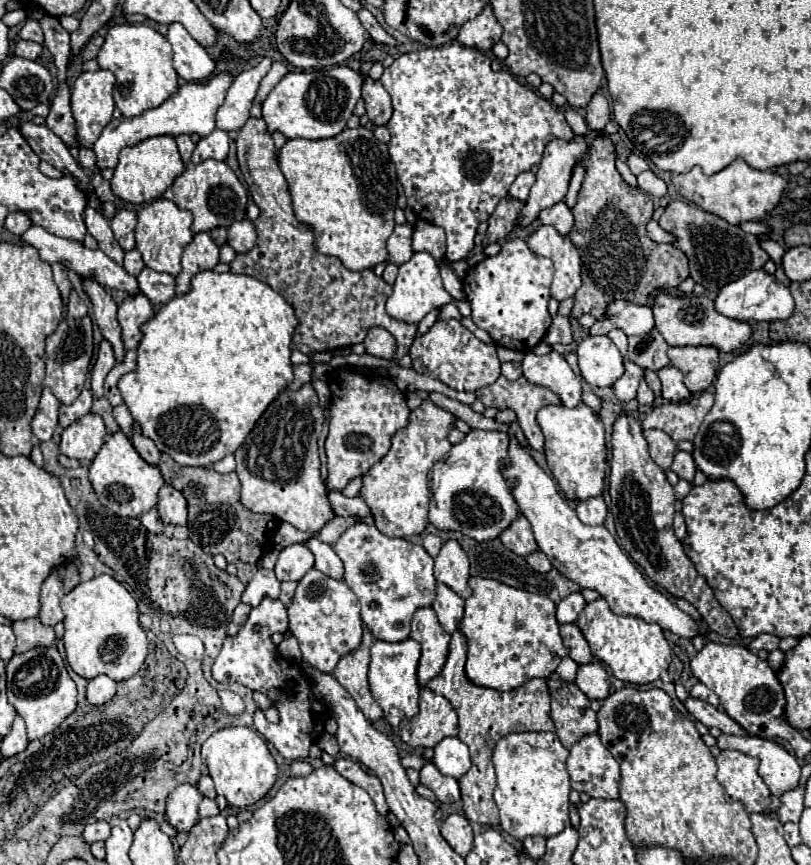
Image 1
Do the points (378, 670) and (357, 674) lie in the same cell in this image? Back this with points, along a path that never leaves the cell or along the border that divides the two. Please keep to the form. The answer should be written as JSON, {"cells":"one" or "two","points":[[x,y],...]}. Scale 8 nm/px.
{"cells":"two","points":[[376,640],[370,649],[371,659],[368,670],[368,683],[375,701],[383,709],[382,718]]}

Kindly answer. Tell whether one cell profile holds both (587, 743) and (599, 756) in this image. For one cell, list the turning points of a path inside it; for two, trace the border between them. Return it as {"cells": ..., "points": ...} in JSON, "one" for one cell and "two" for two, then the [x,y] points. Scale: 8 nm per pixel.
{"cells":"one","points":[[597,747]]}

